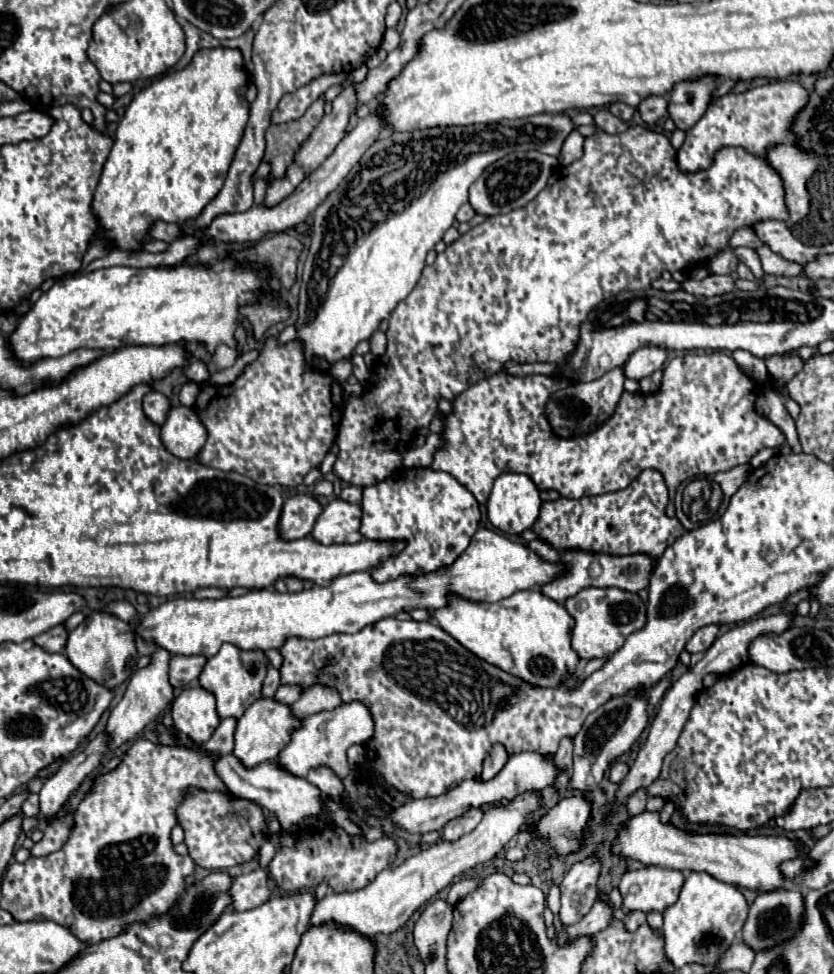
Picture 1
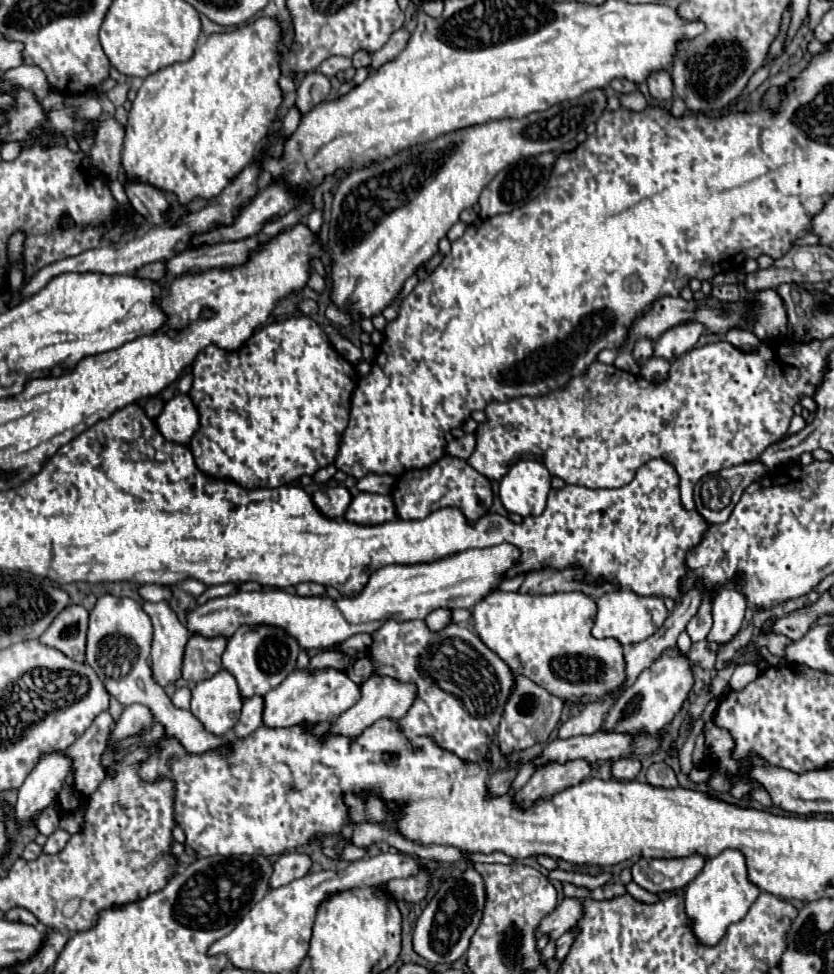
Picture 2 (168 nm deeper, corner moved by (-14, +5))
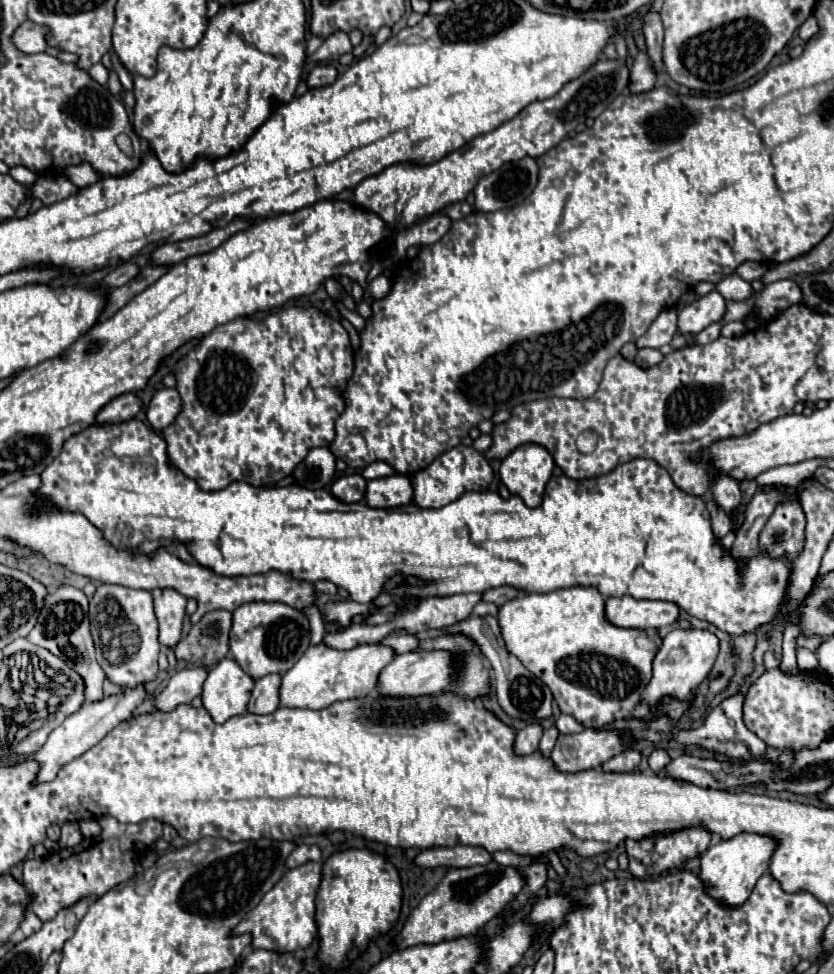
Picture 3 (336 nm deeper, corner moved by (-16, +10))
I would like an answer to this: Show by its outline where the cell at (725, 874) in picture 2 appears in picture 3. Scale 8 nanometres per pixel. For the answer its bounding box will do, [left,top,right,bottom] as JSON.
[700,833,778,907]

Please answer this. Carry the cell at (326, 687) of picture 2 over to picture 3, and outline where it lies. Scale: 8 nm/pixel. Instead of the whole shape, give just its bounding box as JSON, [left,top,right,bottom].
[280,643,396,709]

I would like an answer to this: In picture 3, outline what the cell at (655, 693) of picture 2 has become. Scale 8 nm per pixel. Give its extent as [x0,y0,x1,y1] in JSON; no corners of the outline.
[642,629,720,705]

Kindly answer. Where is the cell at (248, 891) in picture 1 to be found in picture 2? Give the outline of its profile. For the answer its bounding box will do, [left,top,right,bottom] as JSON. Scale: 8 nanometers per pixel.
[268,852,310,888]

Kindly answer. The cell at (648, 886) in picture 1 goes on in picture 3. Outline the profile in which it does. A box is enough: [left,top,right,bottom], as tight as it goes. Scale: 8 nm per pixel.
[624,829,712,879]

